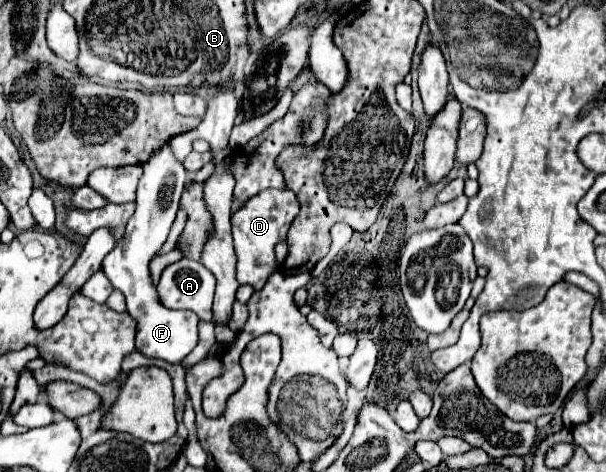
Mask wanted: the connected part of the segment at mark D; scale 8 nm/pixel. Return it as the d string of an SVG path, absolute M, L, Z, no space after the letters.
M264 190L250 198L240 210L232 214L232 236L236 250L236 278L240 284L250 284L254 290L260 290L268 276L278 270L274 256L274 246L286 240L286 232L298 214L298 200L292 190Z

